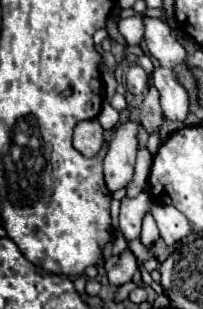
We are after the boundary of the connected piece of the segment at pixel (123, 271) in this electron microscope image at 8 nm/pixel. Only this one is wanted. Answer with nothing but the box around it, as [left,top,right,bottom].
[109,252,137,286]

